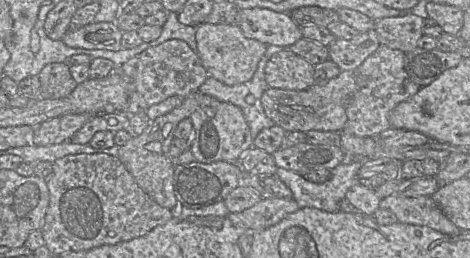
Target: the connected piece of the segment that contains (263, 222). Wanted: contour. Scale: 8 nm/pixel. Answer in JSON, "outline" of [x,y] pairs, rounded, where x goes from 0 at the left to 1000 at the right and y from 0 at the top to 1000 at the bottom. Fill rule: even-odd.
{"outline":[[[623,767],[557,771],[540,798],[509,826],[487,826],[481,841],[500,880],[555,895],[587,872],[634,810]]]}

